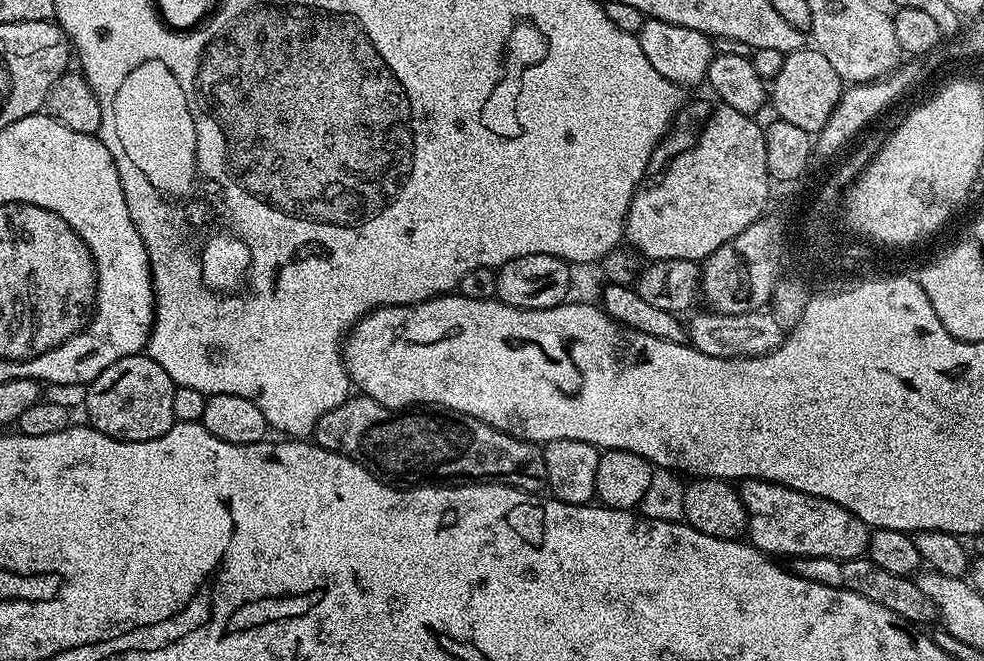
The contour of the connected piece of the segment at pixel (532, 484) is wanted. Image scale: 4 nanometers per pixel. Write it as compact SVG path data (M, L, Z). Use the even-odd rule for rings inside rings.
M352 394L334 410L318 418L314 440L321 448L355 460L357 464L361 464L364 469L385 482L403 482L408 486L416 486L421 482L431 482L436 486L491 482L508 484L512 488L537 494L543 493L548 488L546 458L544 449L539 443L512 436L470 414L461 412L397 410L382 406L363 394Z

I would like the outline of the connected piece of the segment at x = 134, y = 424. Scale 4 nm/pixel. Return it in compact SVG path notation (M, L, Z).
M147 354L127 356L106 366L106 370L87 385L83 411L88 412L87 423L110 438L146 442L166 434L177 423L174 414L176 390L170 374Z

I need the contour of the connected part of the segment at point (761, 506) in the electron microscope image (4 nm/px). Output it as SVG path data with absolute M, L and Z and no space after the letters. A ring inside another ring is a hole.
M745 480L738 491L748 511L747 539L772 558L813 556L816 560L855 560L868 550L870 529L842 506L769 480Z

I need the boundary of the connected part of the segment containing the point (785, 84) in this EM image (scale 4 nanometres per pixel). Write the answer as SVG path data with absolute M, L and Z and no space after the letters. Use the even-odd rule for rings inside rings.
M805 46L797 52L787 53L782 70L778 70L776 77L770 81L770 108L776 111L775 115L779 119L815 134L822 130L822 126L826 126L830 114L834 114L834 106L838 106L841 91L841 78L834 66L830 66L826 54L814 46Z

